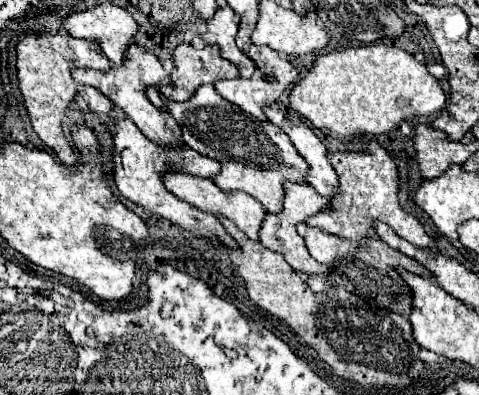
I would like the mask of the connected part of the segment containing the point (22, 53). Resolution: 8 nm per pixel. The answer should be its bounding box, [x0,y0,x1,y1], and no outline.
[16,34,114,166]

